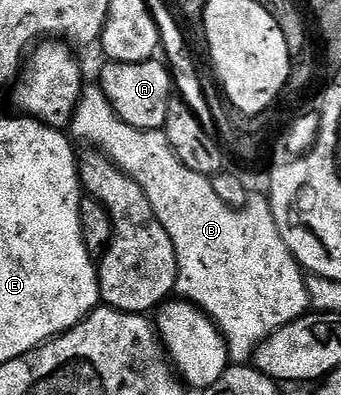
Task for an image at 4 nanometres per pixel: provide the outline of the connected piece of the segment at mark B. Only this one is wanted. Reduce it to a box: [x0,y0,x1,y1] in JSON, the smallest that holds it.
[68,85,311,363]

